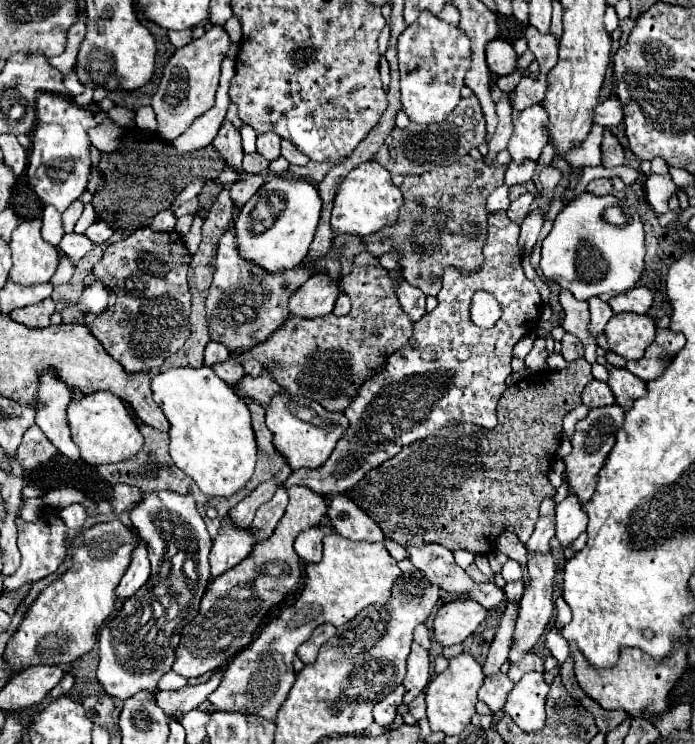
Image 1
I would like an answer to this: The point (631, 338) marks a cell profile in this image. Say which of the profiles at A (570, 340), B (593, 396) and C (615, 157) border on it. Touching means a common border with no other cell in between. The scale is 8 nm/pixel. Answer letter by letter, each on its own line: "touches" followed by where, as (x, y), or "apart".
A: apart
B: apart
C: apart

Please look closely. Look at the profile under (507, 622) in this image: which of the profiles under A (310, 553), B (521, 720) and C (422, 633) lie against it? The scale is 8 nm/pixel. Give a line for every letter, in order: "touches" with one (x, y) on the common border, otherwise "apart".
A: apart
B: apart
C: apart

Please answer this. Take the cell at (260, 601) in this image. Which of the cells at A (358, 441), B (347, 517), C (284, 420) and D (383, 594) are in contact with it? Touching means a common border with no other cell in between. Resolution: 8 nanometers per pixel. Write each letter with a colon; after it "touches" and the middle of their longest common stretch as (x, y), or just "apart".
A: touches (308, 488)
B: touches (326, 511)
C: apart
D: touches (249, 644)

